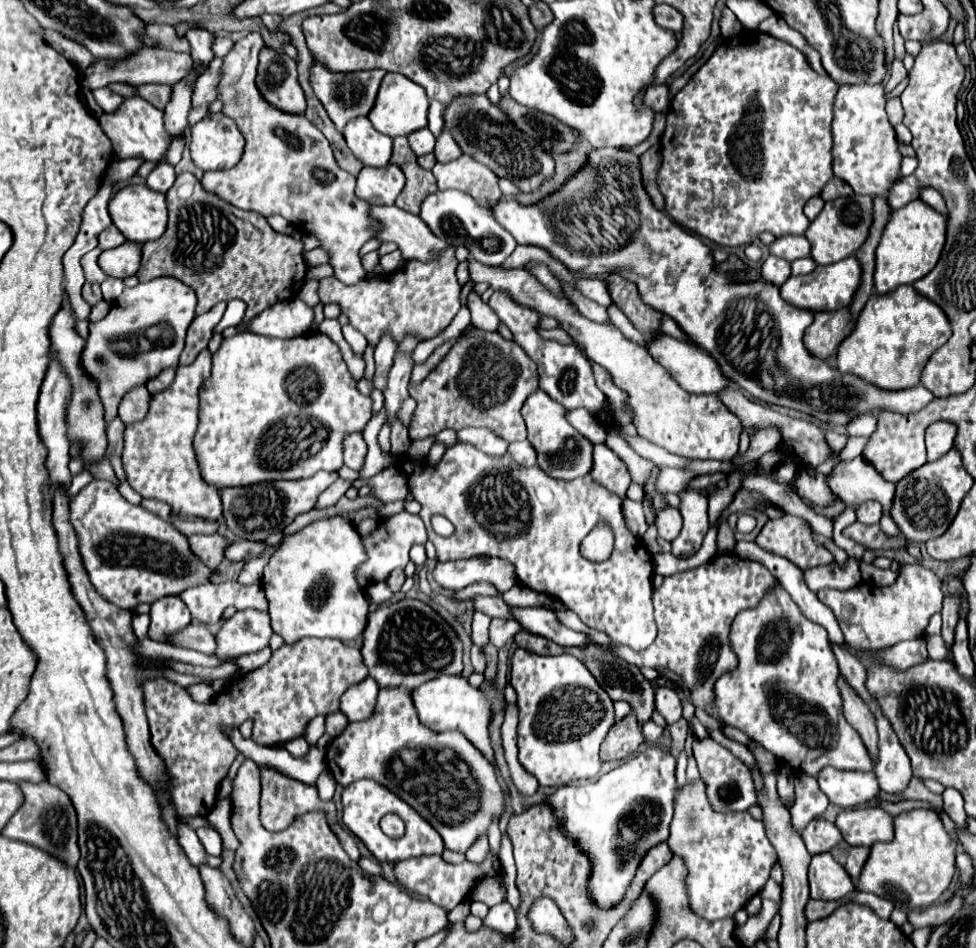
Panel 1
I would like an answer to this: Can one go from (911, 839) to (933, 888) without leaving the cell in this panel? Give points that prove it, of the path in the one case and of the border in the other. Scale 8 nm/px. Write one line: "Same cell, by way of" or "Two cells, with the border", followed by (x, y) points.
Same cell, by way of (931, 861)

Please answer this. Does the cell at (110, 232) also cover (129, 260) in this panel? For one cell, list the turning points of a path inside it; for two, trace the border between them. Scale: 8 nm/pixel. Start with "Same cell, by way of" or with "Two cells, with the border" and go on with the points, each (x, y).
Two cells, with the border (102, 251), (110, 250), (116, 248), (117, 246), (121, 246), (121, 244), (124, 244), (126, 241)

